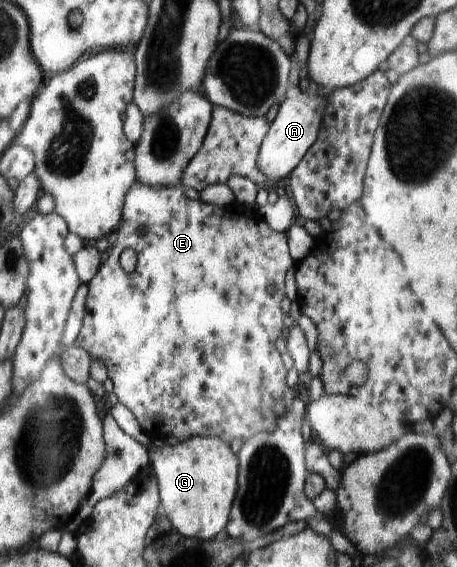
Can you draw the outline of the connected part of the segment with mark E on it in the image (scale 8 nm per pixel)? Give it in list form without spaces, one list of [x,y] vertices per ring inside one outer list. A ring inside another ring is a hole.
[[[136,180],[134,187],[126,193],[125,209],[122,212],[122,221],[116,229],[116,241],[108,249],[106,261],[100,264],[98,273],[87,283],[89,295],[86,296],[86,315],[82,324],[80,335],[77,337],[76,345],[82,347],[91,359],[102,361],[110,381],[113,383],[113,392],[118,401],[125,405],[136,417],[142,431],[153,438],[168,438],[171,435],[178,441],[188,441],[190,437],[219,437],[226,443],[232,439],[246,441],[254,437],[260,431],[271,432],[276,429],[276,417],[272,411],[272,403],[281,402],[280,395],[284,395],[284,375],[286,369],[282,365],[280,353],[274,347],[274,341],[282,333],[282,311],[280,301],[284,299],[284,277],[288,269],[294,267],[294,261],[290,257],[288,238],[286,233],[274,231],[264,216],[255,207],[241,204],[238,201],[230,205],[219,205],[202,203],[200,200],[191,200],[184,195],[184,187],[181,184],[176,187],[148,187]],[[120,249],[132,249],[138,257],[138,265],[134,273],[126,275],[116,265],[120,257]]]

